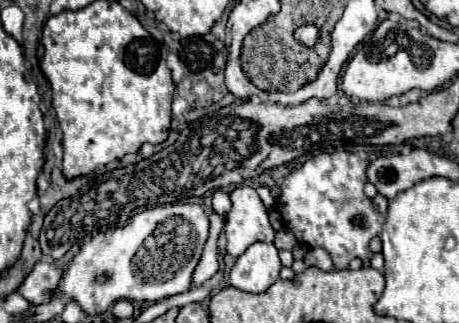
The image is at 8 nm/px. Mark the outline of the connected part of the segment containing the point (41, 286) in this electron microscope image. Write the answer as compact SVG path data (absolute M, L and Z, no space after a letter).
M39 260L33 270L25 276L23 284L17 288L17 294L21 294L27 302L39 304L49 300L49 292L55 290L59 284L61 270L55 268L49 260Z

